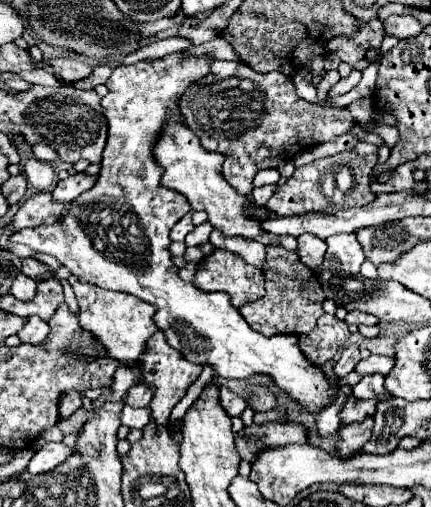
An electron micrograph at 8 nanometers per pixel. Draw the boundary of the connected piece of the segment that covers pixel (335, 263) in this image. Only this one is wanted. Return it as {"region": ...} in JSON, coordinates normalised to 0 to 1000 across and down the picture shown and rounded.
{"region":[[[782,462],[763,465],[759,473],[759,501],[749,529],[759,533],[796,533],[805,540],[828,540],[847,501],[838,481],[828,481],[824,462]]]}

